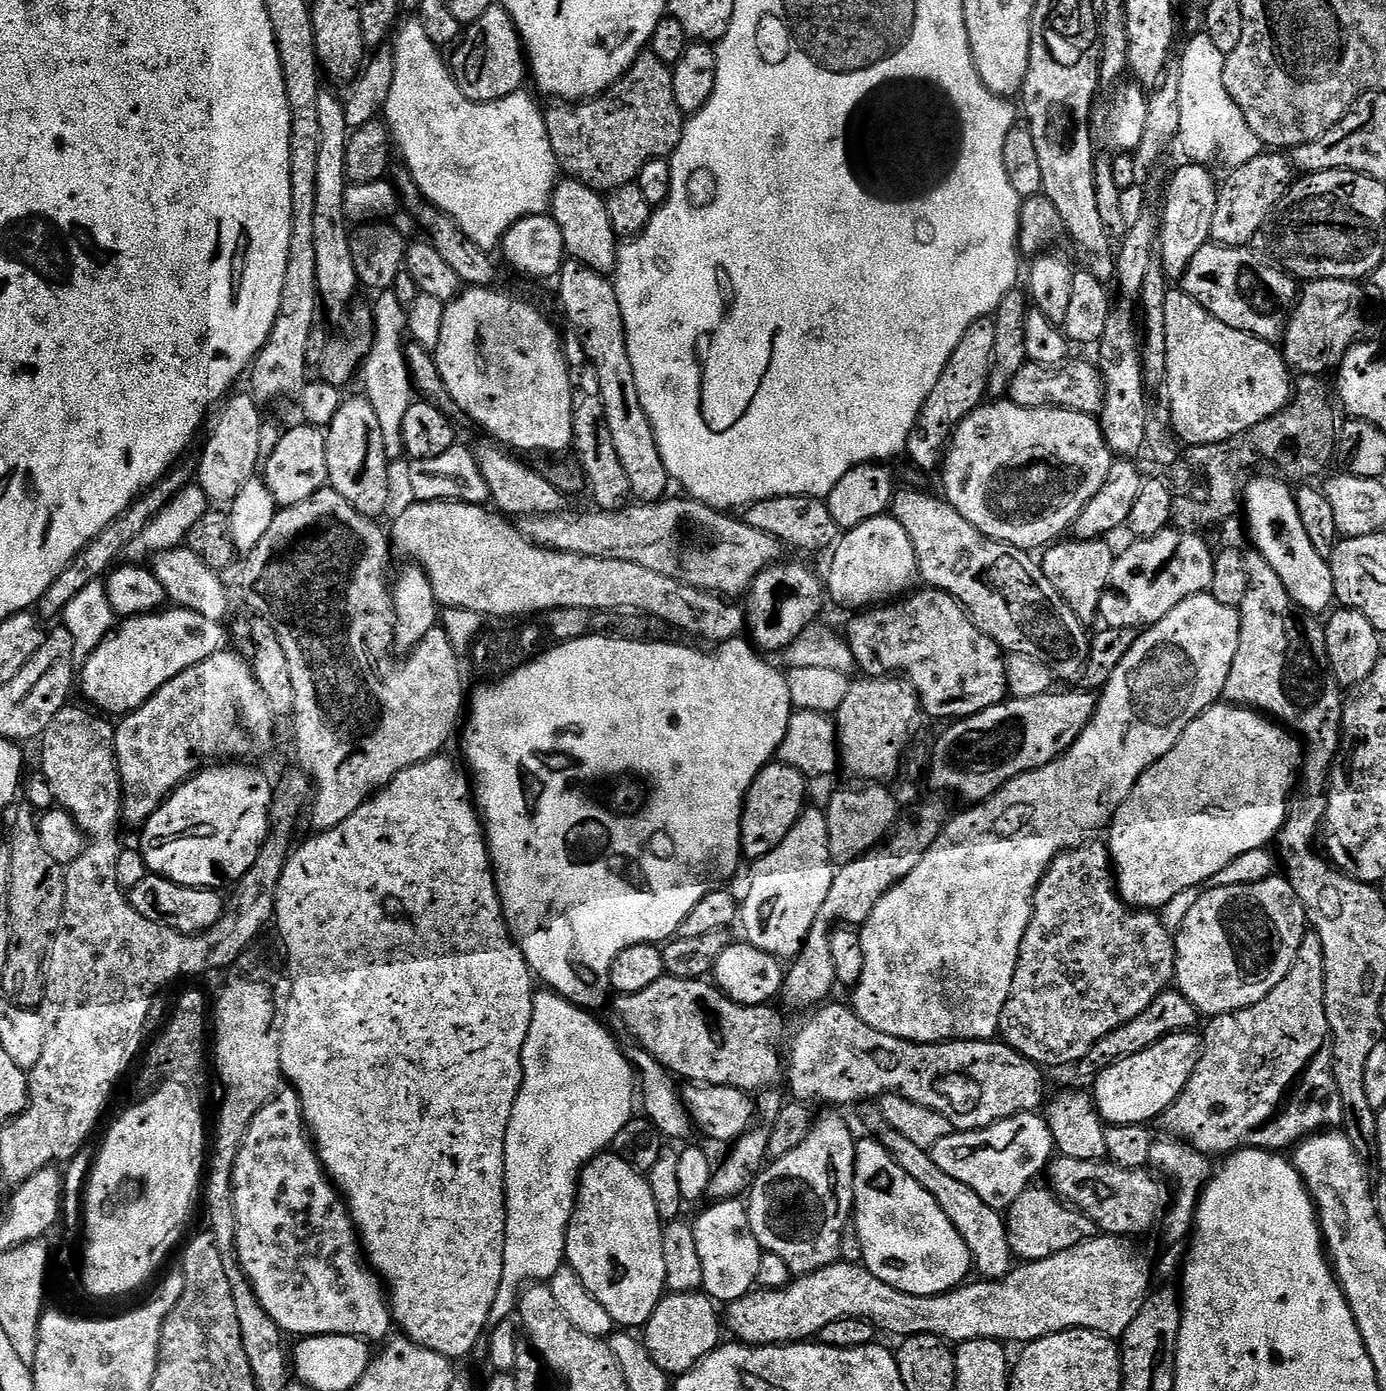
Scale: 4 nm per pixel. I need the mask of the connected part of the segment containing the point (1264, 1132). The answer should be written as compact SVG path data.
M1319 954L1313 956L1297 955L1296 962L1292 969L1258 1002L1249 1008L1243 1008L1237 1012L1227 1012L1225 1016L1215 1017L1212 1024L1202 1033L1202 1051L1199 1053L1199 1060L1196 1063L1196 1069L1193 1070L1192 1077L1186 1082L1185 1088L1171 1106L1162 1116L1165 1133L1171 1134L1177 1141L1183 1142L1187 1147L1193 1148L1205 1156L1215 1157L1215 1152L1224 1152L1223 1154L1236 1154L1240 1148L1284 1148L1295 1146L1305 1139L1309 1134L1316 1134L1325 1127L1324 1123L1328 1120L1328 1108L1324 1105L1324 1099L1328 1095L1333 1095L1336 1080L1332 1076L1332 1045L1328 1034L1328 1023L1326 1022L1326 1010L1324 1009L1324 958Z

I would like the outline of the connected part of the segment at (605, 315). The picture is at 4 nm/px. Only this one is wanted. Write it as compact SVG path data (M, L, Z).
M575 262L565 263L560 269L558 283L560 283L560 304L564 307L564 316L572 323L571 331L580 339L580 345L584 347L584 359L588 361L591 371L596 373L596 381L600 387L600 401L606 414L606 426L610 426L610 438L614 442L614 450L618 450L618 459L622 462L622 470L628 479L631 495L637 496L637 501L644 504L655 504L665 499L664 491L670 487L668 472L664 469L658 446L654 438L654 432L648 421L646 410L641 406L638 398L638 386L634 382L634 374L630 366L630 354L626 350L626 338L624 337L624 323L622 322L622 310L618 306L616 289L608 284L603 275L592 272L583 265Z

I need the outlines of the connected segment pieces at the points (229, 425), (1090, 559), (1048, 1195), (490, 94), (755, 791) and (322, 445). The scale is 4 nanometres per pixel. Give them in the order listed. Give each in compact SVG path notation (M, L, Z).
M244 394L244 396L233 395L227 401L228 406L221 412L220 417L216 420L216 425L212 428L212 433L208 436L208 441L204 444L204 449L200 452L200 465L197 466L196 472L194 468L194 476L198 479L198 487L202 490L202 494L206 494L209 505L213 509L223 508L227 509L235 499L242 494L242 490L249 487L253 483L251 481L258 476L258 469L262 464L262 457L260 455L262 428L266 420L265 417L260 417L262 412L261 405L257 404L252 399L251 395Z
M1107 539L1103 540L1078 540L1070 542L1057 542L1043 553L1040 560L1039 575L1044 575L1043 583L1053 597L1064 604L1073 612L1080 622L1096 620L1100 615L1100 603L1102 594L1108 588L1110 582L1110 570L1114 559L1114 551L1108 545Z
M1031 1187L1006 1209L1008 1216L1008 1244L1017 1261L1045 1260L1082 1243L1080 1228L1076 1225L1077 1213L1065 1206L1047 1187Z
M496 6L478 21L480 36L473 40L457 43L452 60L450 56L450 71L460 87L460 93L471 104L493 104L505 100L515 92L521 91L526 84L526 57L524 44L516 33L508 13Z
M779 762L769 764L760 771L758 778L754 778L740 815L739 847L745 861L761 860L780 845L786 834L790 834L790 830L806 807L804 785L806 779L802 773Z
M297 423L297 428L292 428L281 435L277 448L263 461L262 480L267 495L273 498L280 508L293 508L296 504L305 504L311 500L315 492L321 491L328 484L328 467L326 466L326 442L327 435L321 429L312 427L311 424Z

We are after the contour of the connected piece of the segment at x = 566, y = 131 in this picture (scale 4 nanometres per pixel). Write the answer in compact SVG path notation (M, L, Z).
M641 54L631 70L603 96L576 107L556 107L560 108L547 113L546 123L559 171L597 194L611 194L616 189L633 183L647 163L671 157L678 146L680 135L684 133L685 121L674 102L672 77L661 65L659 58L651 54Z

